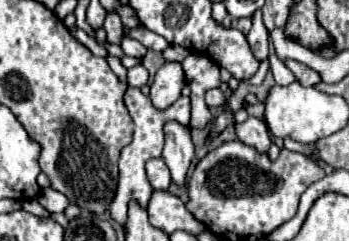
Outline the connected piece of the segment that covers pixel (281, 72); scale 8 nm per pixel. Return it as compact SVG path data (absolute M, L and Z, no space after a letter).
M269 35L269 62L271 62L271 72L273 72L273 76L275 76L275 82L277 84L291 84L291 82L295 82L297 80L297 76L275 56L275 50L273 48L273 44L271 42L271 37Z

